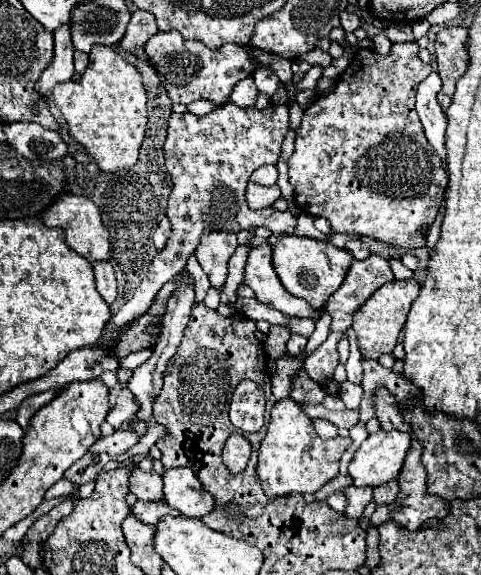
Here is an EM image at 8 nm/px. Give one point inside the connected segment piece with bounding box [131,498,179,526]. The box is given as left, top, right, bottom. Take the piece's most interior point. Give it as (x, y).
(149, 512)

